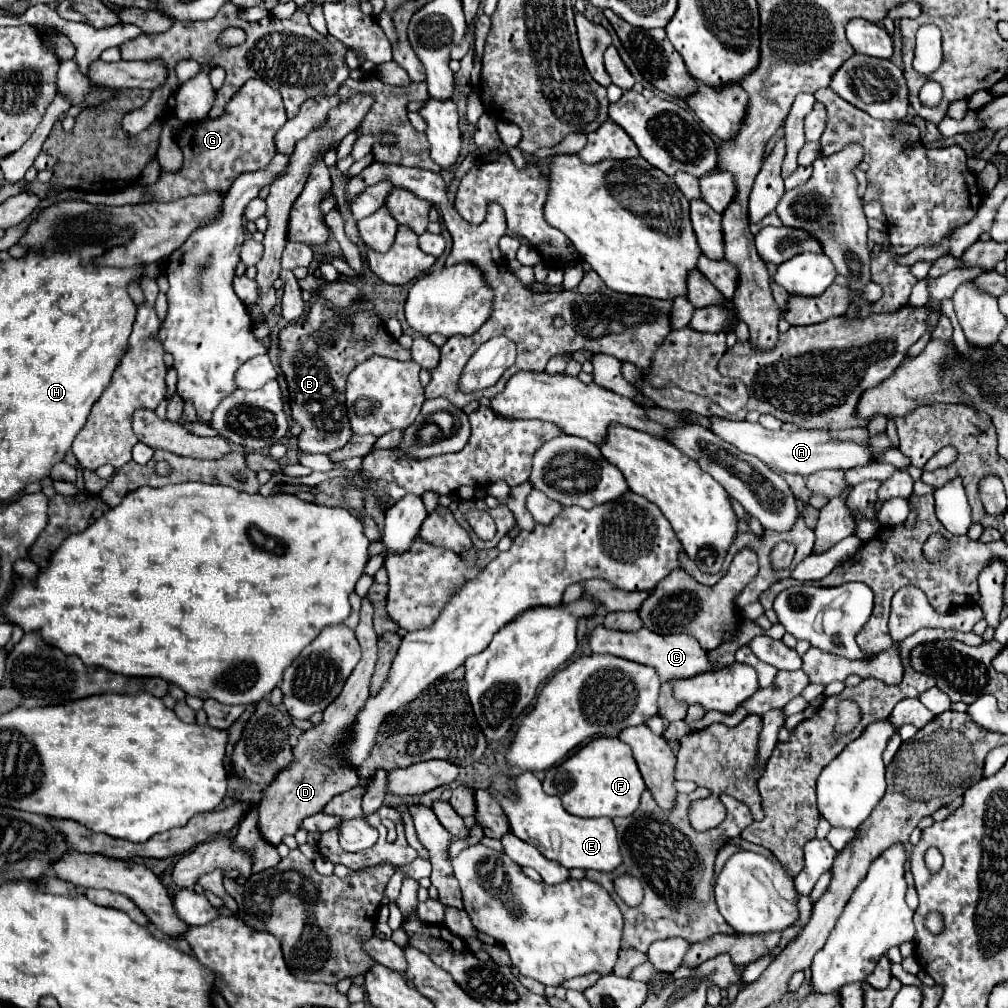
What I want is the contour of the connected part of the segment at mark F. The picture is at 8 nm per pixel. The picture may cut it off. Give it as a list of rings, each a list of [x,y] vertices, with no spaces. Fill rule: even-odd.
[[[605,736],[591,740],[589,744],[581,746],[573,756],[569,756],[563,764],[549,768],[545,772],[543,790],[547,794],[559,796],[563,808],[573,816],[615,818],[617,808],[621,808],[621,816],[629,816],[637,810],[639,798],[645,790],[645,782],[633,760],[629,744],[621,742],[619,738]]]

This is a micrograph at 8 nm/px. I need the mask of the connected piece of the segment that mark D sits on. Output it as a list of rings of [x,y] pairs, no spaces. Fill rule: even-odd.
[[[367,596],[363,598],[361,620],[359,620],[359,626],[355,628],[355,636],[361,644],[363,654],[361,654],[359,664],[347,678],[343,692],[339,694],[335,702],[327,706],[327,710],[323,712],[323,722],[299,736],[299,742],[293,748],[293,762],[279,772],[279,776],[269,784],[269,788],[265,790],[259,802],[259,830],[263,838],[275,846],[281,842],[285,834],[295,834],[303,818],[321,812],[323,806],[333,796],[347,792],[349,788],[357,784],[367,786],[367,780],[361,780],[353,768],[329,766],[329,764],[339,764],[335,758],[335,742],[343,738],[345,730],[355,720],[357,710],[363,706],[365,698],[369,696],[369,680],[371,680],[371,674],[377,662],[377,634],[373,628],[373,604],[369,604]]]

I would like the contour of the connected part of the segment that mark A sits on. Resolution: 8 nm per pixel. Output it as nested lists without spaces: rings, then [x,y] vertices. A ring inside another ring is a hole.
[[[709,416],[709,430],[713,434],[717,434],[719,438],[723,438],[725,442],[729,442],[731,446],[735,446],[737,450],[757,456],[761,458],[765,464],[775,466],[783,472],[791,472],[791,474],[813,474],[817,470],[825,470],[825,468],[857,468],[863,464],[873,462],[873,452],[883,452],[887,448],[891,448],[891,442],[887,440],[885,434],[869,438],[869,446],[861,446],[855,442],[841,442],[831,438],[825,430],[799,430],[799,432],[783,432],[783,430],[765,430],[761,424],[751,424],[747,420],[743,422],[735,422],[735,420],[727,420],[721,416]]]

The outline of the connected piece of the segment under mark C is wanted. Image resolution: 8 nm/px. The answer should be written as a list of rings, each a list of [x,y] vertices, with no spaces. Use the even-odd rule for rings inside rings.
[[[597,624],[593,632],[589,634],[589,646],[597,654],[611,654],[611,656],[619,656],[619,658],[627,658],[639,664],[653,666],[663,682],[667,682],[669,678],[689,678],[693,674],[701,674],[709,670],[707,652],[689,634],[661,636],[647,628],[641,628],[635,632],[623,632],[623,630],[609,630],[607,626]]]

